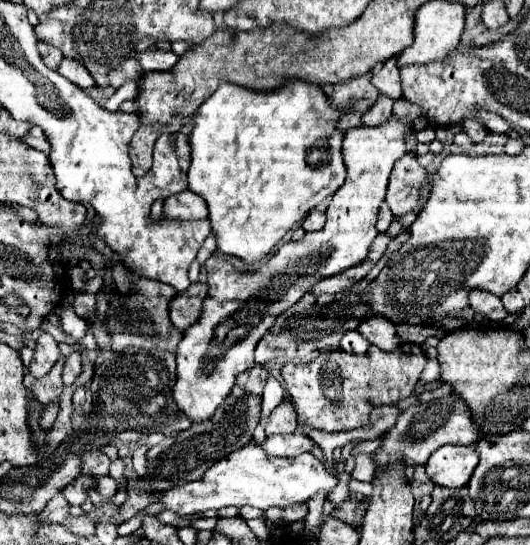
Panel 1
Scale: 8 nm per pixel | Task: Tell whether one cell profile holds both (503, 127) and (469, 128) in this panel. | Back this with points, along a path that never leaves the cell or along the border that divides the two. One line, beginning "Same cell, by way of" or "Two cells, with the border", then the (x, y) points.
Two cells, with the border (476, 117), (479, 120), (481, 120), (481, 122), (491, 132)

